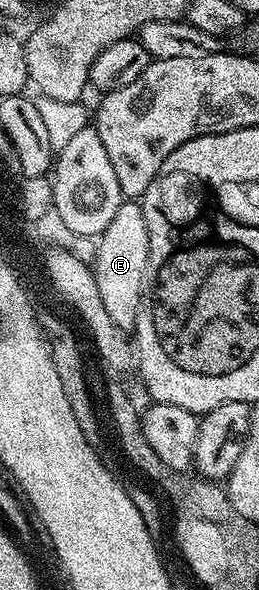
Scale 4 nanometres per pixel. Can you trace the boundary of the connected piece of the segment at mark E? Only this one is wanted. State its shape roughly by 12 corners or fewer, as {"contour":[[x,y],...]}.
{"contour":[[124,201],[98,236],[93,270],[121,330],[137,321],[149,229]]}

